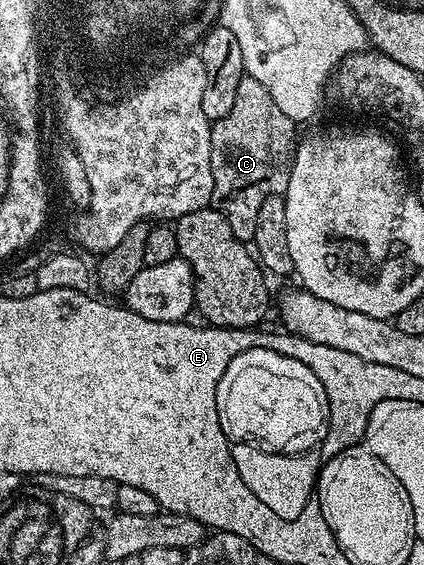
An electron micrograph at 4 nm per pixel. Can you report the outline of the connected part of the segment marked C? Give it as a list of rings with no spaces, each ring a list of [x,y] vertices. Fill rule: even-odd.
[[[250,75],[238,82],[234,106],[226,118],[212,124],[210,162],[214,174],[212,204],[230,222],[237,240],[251,242],[256,229],[258,210],[271,196],[283,196],[290,182],[292,158],[296,155],[297,121],[286,118],[270,98],[266,86]]]

